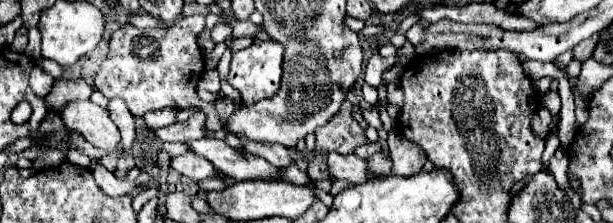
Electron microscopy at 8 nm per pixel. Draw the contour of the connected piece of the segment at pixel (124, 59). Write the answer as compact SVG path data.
M187 16L177 20L169 30L139 30L131 24L121 26L109 40L107 58L95 74L93 88L105 98L123 98L133 116L145 116L151 110L185 110L197 106L197 90L189 90L195 74L203 74L205 60L197 46L197 36L205 28L203 16Z

